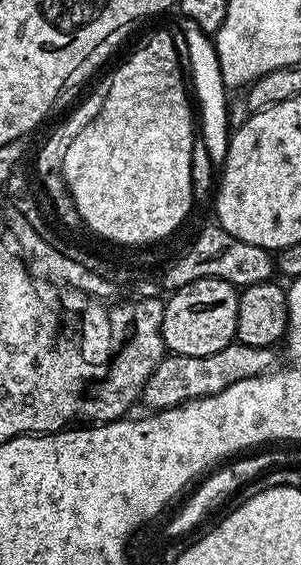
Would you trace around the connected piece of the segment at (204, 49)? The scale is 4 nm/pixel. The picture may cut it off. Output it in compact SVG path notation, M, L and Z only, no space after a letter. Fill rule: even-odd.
M181 18L179 20L180 29L184 35L184 53L186 53L186 63L193 96L196 100L198 110L198 127L200 137L208 149L210 159L213 164L221 166L227 155L229 147L230 126L228 123L228 108L230 104L228 89L223 83L223 74L220 73L220 63L218 54L215 51L213 40L196 27L192 21ZM199 107L199 108L198 108Z

